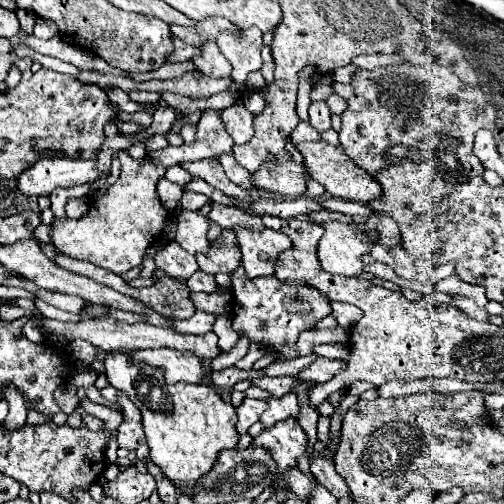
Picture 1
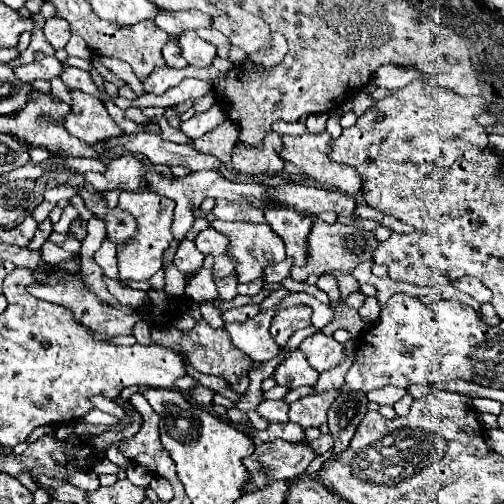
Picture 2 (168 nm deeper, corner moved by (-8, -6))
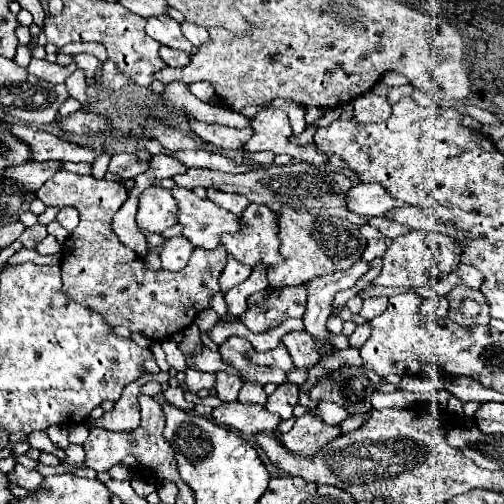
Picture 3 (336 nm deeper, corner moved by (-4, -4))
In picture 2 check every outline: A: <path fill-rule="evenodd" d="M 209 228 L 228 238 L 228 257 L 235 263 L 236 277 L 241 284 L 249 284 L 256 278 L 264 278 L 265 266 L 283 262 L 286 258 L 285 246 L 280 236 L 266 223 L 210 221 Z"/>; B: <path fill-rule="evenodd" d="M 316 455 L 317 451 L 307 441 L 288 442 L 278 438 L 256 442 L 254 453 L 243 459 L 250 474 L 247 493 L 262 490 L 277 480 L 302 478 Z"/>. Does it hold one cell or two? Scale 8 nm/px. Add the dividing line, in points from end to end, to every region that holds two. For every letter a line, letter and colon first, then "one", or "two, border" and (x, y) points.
A: one
B: one

